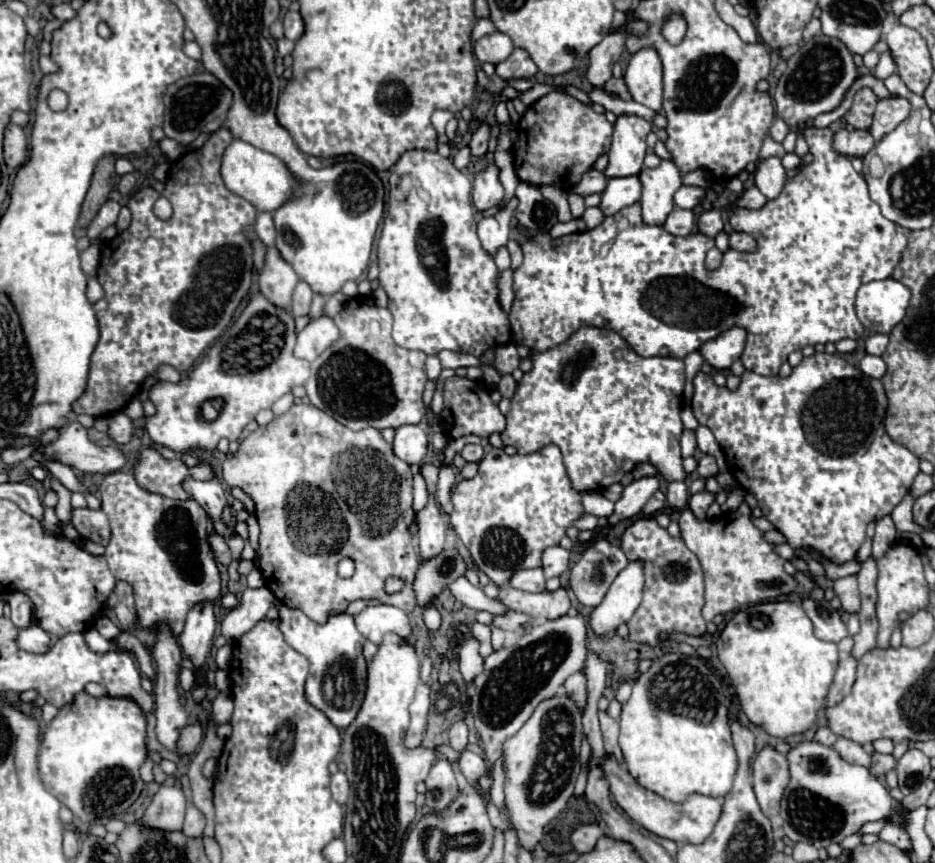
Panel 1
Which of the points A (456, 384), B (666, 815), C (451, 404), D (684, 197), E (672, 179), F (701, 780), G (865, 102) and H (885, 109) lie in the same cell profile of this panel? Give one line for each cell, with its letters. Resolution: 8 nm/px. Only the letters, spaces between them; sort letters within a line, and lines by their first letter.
A C
B
D
E
F
G
H

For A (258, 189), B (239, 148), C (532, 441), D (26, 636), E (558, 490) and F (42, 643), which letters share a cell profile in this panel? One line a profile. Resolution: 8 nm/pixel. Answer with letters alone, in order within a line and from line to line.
A B
C
D F
E

